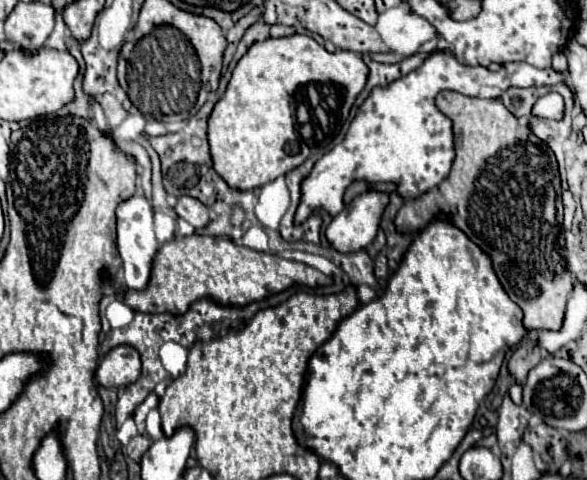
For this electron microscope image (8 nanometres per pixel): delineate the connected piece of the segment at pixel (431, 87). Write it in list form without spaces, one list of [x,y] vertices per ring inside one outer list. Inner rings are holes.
[[[432,52],[420,68],[412,70],[408,76],[396,80],[386,88],[374,88],[372,94],[362,104],[360,112],[350,124],[350,130],[342,144],[336,144],[328,154],[324,154],[316,164],[312,174],[302,184],[302,202],[296,212],[296,222],[304,222],[316,208],[326,210],[328,214],[336,216],[342,210],[342,194],[352,180],[366,180],[366,182],[396,182],[398,192],[404,198],[418,198],[420,194],[428,192],[430,188],[438,186],[450,172],[450,164],[454,160],[454,142],[452,132],[446,132],[446,118],[434,118],[434,98],[440,90],[476,90],[480,94],[482,86],[496,86],[500,90],[508,90],[512,86],[530,88],[530,86],[554,86],[566,84],[570,72],[556,72],[554,68],[538,70],[524,62],[510,62],[504,64],[498,72],[490,72],[484,66],[462,66],[450,52]]]

